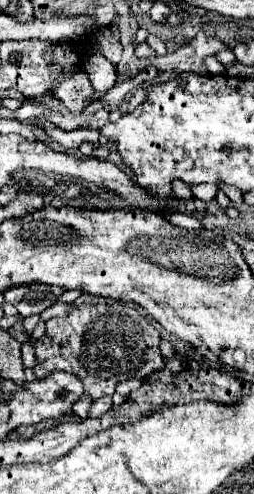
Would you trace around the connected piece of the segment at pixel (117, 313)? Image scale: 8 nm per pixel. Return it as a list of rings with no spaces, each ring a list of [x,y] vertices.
[[[132,303],[78,305],[68,317],[50,319],[46,323],[46,335],[32,343],[36,351],[34,377],[44,379],[54,371],[66,371],[82,381],[84,395],[92,401],[112,397],[114,387],[120,381],[148,377],[150,373],[164,369],[158,343],[158,327],[154,327],[140,313],[140,307]]]

